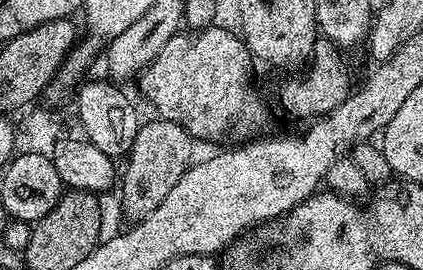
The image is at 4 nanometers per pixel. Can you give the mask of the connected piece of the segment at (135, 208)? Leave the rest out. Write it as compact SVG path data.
M151 118L151 123L143 122L136 133L136 141L132 141L130 154L125 156L126 172L121 172L120 198L122 200L122 213L127 220L137 221L152 213L168 192L172 185L184 177L186 168L195 158L195 140L180 125L167 119Z

